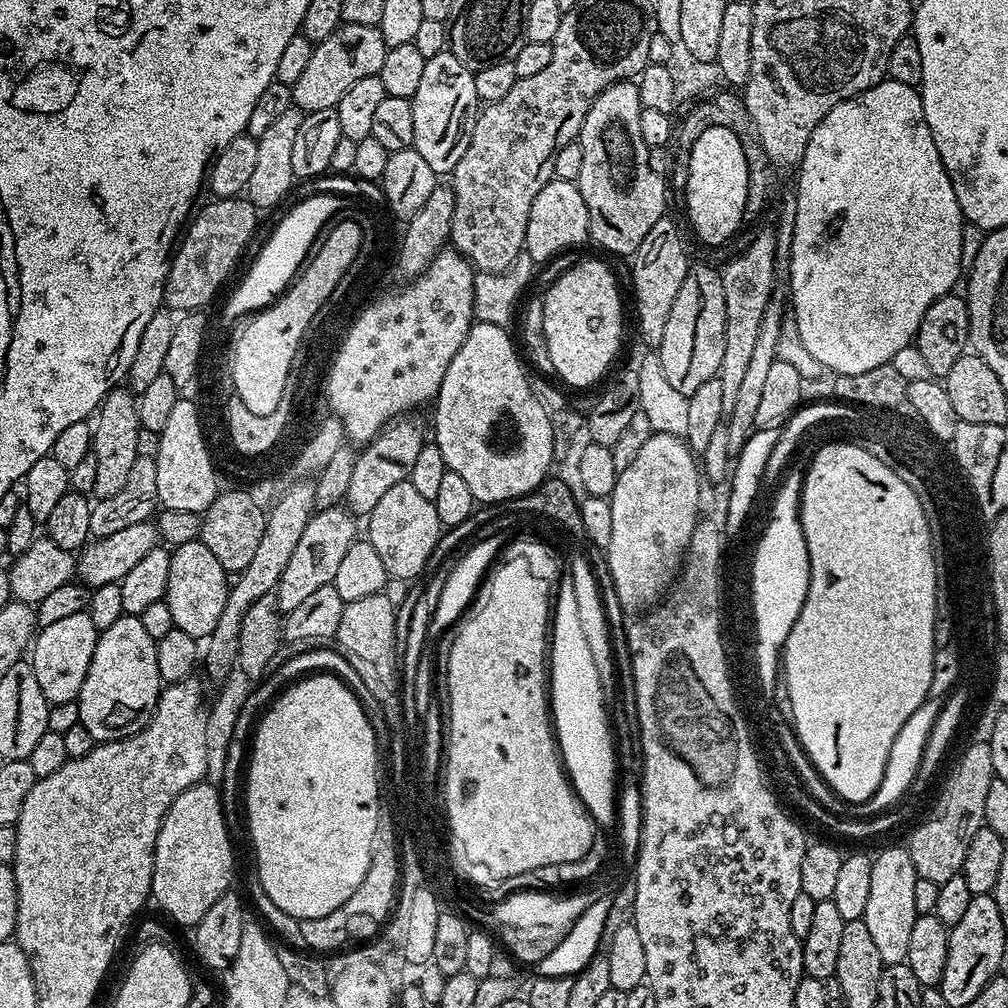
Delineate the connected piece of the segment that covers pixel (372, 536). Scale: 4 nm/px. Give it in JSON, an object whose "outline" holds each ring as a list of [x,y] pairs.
{"outline":[[[411,480],[398,482],[398,486],[390,486],[386,494],[374,506],[374,510],[366,518],[368,532],[366,539],[370,546],[382,558],[389,577],[415,581],[415,576],[425,575],[430,554],[434,554],[434,546],[440,541],[441,526],[438,522],[438,510],[434,510],[434,502],[420,493],[412,485]]]}

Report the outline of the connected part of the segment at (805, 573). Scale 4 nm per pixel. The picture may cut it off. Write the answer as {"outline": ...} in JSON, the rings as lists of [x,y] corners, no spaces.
{"outline":[[[787,469],[780,489],[776,492],[776,501],[772,504],[772,517],[756,544],[756,552],[752,552],[750,559],[756,564],[756,616],[760,616],[760,660],[768,671],[775,671],[778,666],[778,657],[781,655],[786,638],[802,610],[802,602],[806,602],[808,583],[810,582],[810,558],[806,550],[806,538],[800,525],[800,494],[804,482],[805,469]]]}

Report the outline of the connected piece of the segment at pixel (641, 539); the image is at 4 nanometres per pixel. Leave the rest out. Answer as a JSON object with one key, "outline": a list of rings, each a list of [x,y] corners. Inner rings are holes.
{"outline":[[[653,432],[646,446],[642,446],[638,458],[634,458],[634,462],[630,462],[630,466],[626,466],[626,470],[619,472],[616,477],[616,485],[610,497],[614,535],[610,538],[606,556],[608,572],[612,575],[612,588],[616,591],[616,600],[624,612],[640,614],[651,609],[677,579],[688,550],[690,534],[694,534],[696,516],[702,509],[702,472],[695,459],[697,457],[692,449],[681,437]]]}

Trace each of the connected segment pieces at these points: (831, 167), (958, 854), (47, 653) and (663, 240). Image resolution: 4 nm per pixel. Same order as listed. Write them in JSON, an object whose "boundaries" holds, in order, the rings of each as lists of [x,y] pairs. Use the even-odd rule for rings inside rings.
{"boundaries":[[[[886,78],[881,84],[874,85],[870,90],[866,90],[854,98],[846,98],[846,102],[838,102],[838,106],[834,106],[834,110],[830,110],[830,114],[826,114],[826,118],[822,118],[822,122],[818,122],[818,126],[814,126],[814,134],[810,134],[810,142],[806,146],[806,154],[800,159],[798,165],[799,172],[800,177],[797,178],[796,186],[794,186],[794,193],[797,200],[797,217],[794,220],[792,250],[789,252],[786,271],[788,271],[788,286],[792,290],[792,312],[790,312],[790,316],[791,319],[796,321],[798,334],[802,337],[802,343],[806,345],[807,352],[813,358],[818,358],[818,362],[822,362],[825,370],[836,376],[866,374],[866,370],[874,370],[883,364],[891,364],[894,354],[898,354],[898,350],[902,350],[906,345],[915,341],[916,331],[922,322],[922,318],[926,314],[926,310],[930,310],[930,306],[938,298],[949,295],[955,289],[952,287],[959,280],[961,283],[962,280],[962,234],[966,221],[962,210],[958,206],[958,198],[954,198],[954,186],[946,174],[946,166],[942,166],[942,158],[938,158],[938,146],[934,146],[934,134],[930,134],[930,126],[926,122],[926,110],[922,110],[922,98],[920,97],[919,91],[897,80]]],[[[987,742],[970,745],[957,758],[956,765],[949,770],[936,796],[932,813],[909,834],[906,841],[910,862],[914,862],[914,870],[919,879],[940,885],[963,873],[970,841],[984,827],[986,793],[990,791],[990,782],[995,775],[994,761],[990,759],[990,746]]],[[[88,611],[70,614],[37,631],[30,644],[30,663],[34,678],[38,678],[38,686],[42,686],[42,694],[49,705],[76,699],[82,690],[82,682],[86,682],[86,670],[90,670],[97,635]]],[[[671,218],[654,222],[654,230],[642,238],[642,246],[631,257],[632,292],[636,295],[636,324],[640,327],[640,336],[646,343],[659,346],[662,334],[666,331],[666,318],[670,318],[670,306],[682,290],[682,282],[690,267],[688,248],[684,245],[684,236]]]]}

